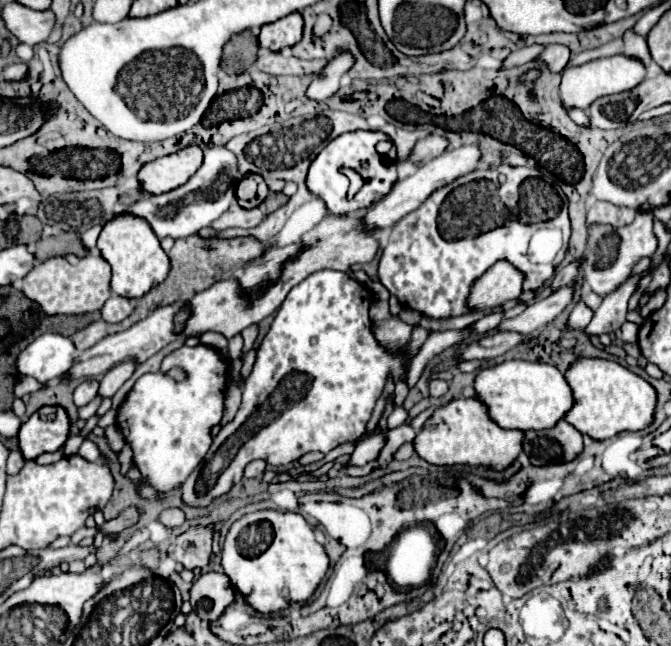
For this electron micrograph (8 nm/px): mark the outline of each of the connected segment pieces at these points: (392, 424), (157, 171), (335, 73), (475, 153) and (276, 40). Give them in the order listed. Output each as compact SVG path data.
M394 408L392 412L390 412L390 416L388 416L388 428L398 428L398 426L402 426L404 422L408 420L408 410L406 408Z
M192 144L174 154L144 164L144 168L140 168L138 172L142 190L148 194L164 194L182 186L202 166L202 158L204 158L202 148Z
M342 52L340 56L332 58L324 66L324 70L312 80L312 84L306 90L306 96L310 100L318 100L318 102L330 98L338 90L342 74L346 74L350 68L352 68L352 56L348 56L348 52Z
M470 144L470 146L456 148L456 150L448 150L448 152L444 152L444 156L438 156L436 160L430 160L430 162L422 164L416 170L416 174L412 174L412 176L408 176L404 180L398 180L388 196L384 196L380 202L376 202L374 206L368 208L368 212L366 212L366 226L368 228L388 228L388 226L396 224L400 218L404 218L406 214L416 210L434 190L438 190L438 188L454 182L456 178L476 170L478 164L480 164L480 158L482 158L480 146L478 144Z
M294 12L272 24L262 26L258 42L260 46L278 52L286 46L294 46L302 38L302 28L304 28L304 20L298 12Z

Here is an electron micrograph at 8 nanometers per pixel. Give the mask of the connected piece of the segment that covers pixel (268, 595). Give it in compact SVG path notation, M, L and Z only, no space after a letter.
M260 510L244 514L232 524L226 534L222 548L222 570L232 580L240 598L250 604L260 614L276 614L286 610L290 604L306 602L318 584L322 582L328 570L328 554L322 544L316 542L310 524L296 512L278 512L278 510Z

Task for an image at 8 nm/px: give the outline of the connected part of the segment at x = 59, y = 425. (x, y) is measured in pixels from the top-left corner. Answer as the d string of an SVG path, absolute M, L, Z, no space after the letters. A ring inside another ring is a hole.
M42 406L28 422L22 424L18 440L26 460L34 460L38 454L56 452L64 446L70 434L70 418L62 406Z

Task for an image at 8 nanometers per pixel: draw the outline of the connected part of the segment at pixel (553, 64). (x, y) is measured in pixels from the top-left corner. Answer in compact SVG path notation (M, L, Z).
M548 44L538 60L540 66L548 66L552 72L562 72L570 62L570 48L564 44Z

